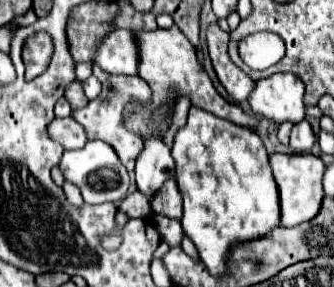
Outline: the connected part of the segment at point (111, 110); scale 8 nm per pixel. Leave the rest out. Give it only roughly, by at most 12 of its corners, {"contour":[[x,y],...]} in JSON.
{"contour":[[92,73],[102,91],[72,111],[88,139],[106,141],[132,173],[142,151],[126,129],[124,107],[150,103],[150,85],[138,75]]}

